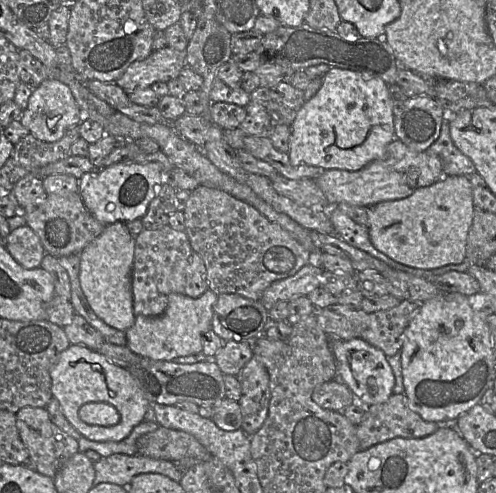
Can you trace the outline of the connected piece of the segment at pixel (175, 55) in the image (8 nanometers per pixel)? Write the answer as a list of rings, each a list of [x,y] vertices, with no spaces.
[[[166,46],[160,50],[153,50],[143,60],[133,62],[115,83],[126,93],[131,93],[150,88],[156,82],[168,83],[178,78],[185,67],[184,53]]]

